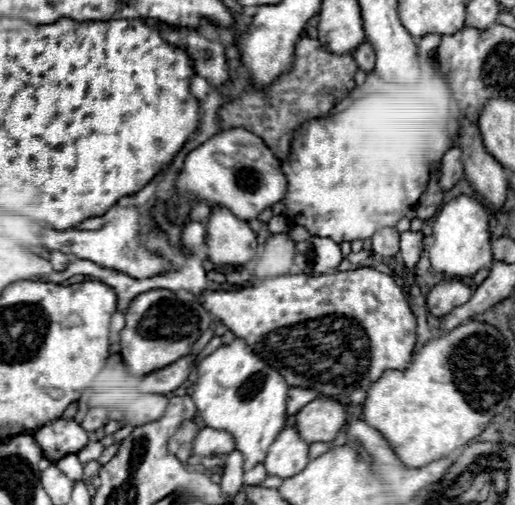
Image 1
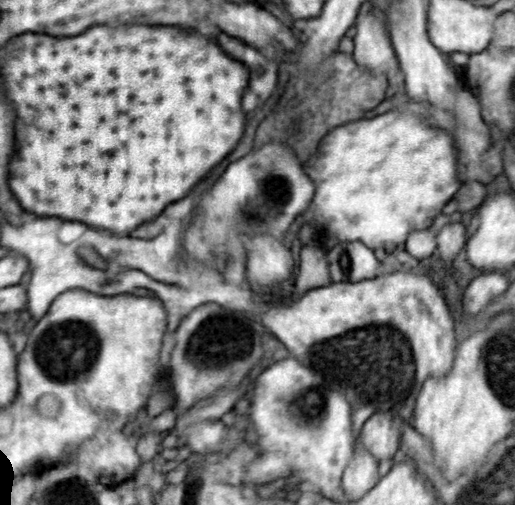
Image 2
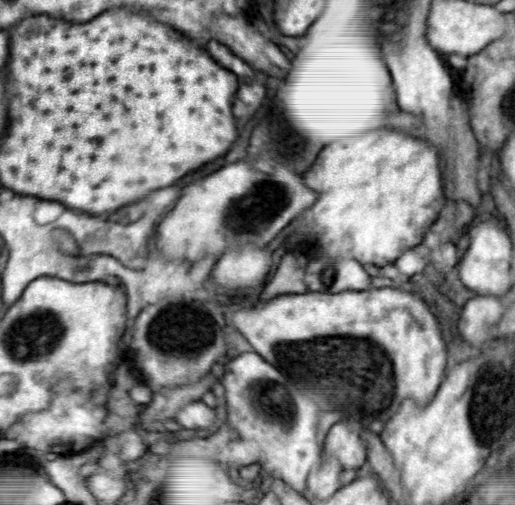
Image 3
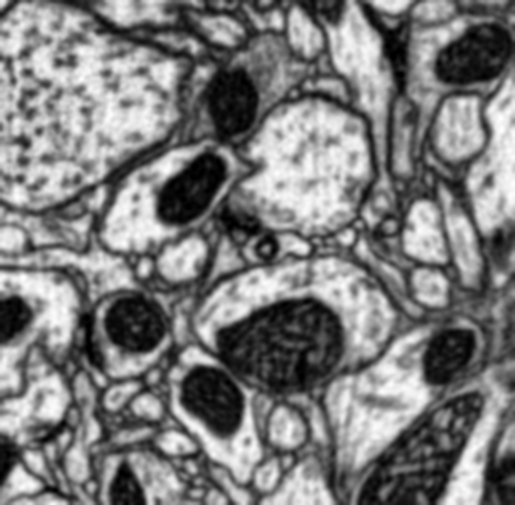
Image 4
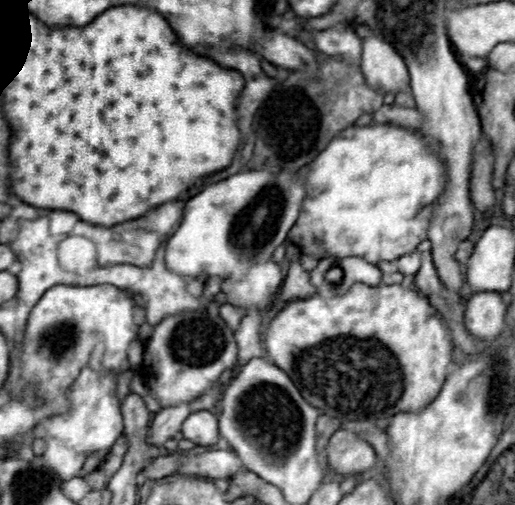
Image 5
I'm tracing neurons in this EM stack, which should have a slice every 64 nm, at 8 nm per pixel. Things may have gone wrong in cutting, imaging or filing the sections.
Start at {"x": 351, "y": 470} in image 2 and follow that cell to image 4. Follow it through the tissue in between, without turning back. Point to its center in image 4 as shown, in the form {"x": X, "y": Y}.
{"x": 265, "y": 477}

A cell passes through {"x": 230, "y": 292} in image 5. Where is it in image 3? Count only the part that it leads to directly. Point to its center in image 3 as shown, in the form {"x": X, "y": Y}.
{"x": 244, "y": 267}

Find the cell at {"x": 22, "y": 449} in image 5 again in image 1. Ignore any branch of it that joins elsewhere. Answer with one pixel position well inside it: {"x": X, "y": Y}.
{"x": 60, "y": 439}

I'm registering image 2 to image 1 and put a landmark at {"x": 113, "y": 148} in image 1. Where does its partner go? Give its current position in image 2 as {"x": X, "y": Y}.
{"x": 163, "y": 152}

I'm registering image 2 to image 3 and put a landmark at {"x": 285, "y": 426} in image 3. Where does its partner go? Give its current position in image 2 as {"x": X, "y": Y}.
{"x": 315, "y": 435}

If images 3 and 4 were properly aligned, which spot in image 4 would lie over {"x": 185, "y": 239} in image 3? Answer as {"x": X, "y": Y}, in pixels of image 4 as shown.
{"x": 129, "y": 229}

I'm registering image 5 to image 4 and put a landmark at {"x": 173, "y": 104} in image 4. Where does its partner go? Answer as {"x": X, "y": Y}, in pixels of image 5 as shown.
{"x": 231, "y": 123}

